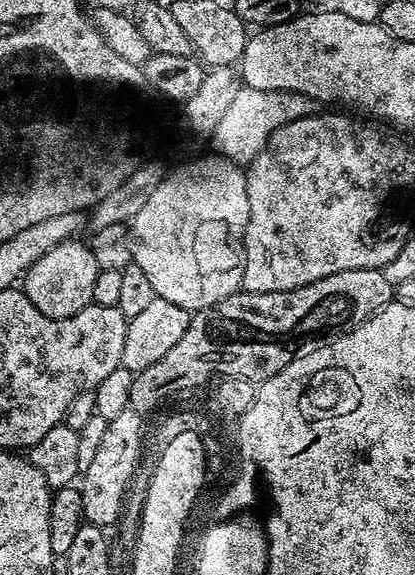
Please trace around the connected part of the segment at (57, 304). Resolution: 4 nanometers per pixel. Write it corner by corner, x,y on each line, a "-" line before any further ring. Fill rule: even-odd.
79,241
62,242
49,248
49,252
45,252
45,256
41,256
41,260
37,260
37,264
30,266
23,275
21,289
29,296
37,312
50,318
68,318
92,305
93,283
100,269
97,260
93,260
90,245

